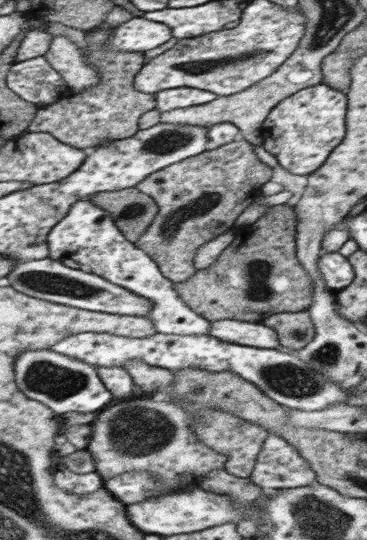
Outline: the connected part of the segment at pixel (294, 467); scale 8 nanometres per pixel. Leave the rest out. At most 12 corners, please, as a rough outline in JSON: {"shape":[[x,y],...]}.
{"shape":[[273,432],[249,478],[263,490],[317,480],[300,452]]}

